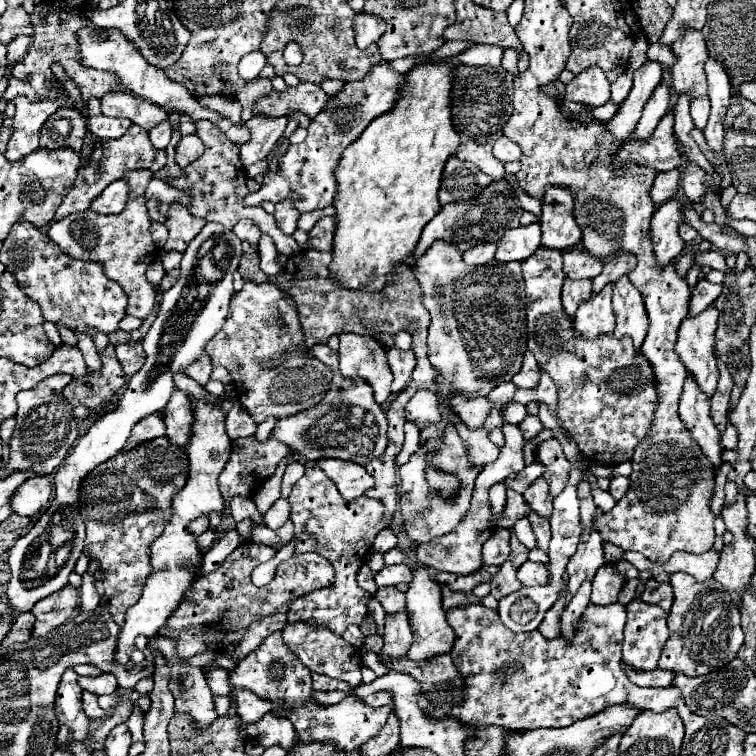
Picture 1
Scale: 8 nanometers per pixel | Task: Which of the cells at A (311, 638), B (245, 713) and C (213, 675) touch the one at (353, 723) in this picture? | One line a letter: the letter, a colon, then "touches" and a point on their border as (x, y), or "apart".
A: touches (295, 652)
B: touches (256, 695)
C: touches (228, 680)

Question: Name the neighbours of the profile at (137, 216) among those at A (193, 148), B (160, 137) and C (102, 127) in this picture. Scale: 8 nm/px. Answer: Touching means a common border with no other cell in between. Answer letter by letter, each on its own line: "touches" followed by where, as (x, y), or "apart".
A: apart
B: apart
C: apart

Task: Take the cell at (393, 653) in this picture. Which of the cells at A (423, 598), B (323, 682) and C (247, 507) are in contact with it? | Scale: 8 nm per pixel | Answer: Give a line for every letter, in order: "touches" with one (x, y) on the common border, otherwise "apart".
A: touches (411, 631)
B: apart
C: apart

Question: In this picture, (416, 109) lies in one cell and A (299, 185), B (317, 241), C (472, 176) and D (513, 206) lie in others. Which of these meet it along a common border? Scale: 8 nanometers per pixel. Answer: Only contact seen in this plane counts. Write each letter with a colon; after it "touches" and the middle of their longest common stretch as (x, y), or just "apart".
A: touches (358, 137)
B: touches (334, 233)
C: touches (440, 180)
D: touches (422, 230)

